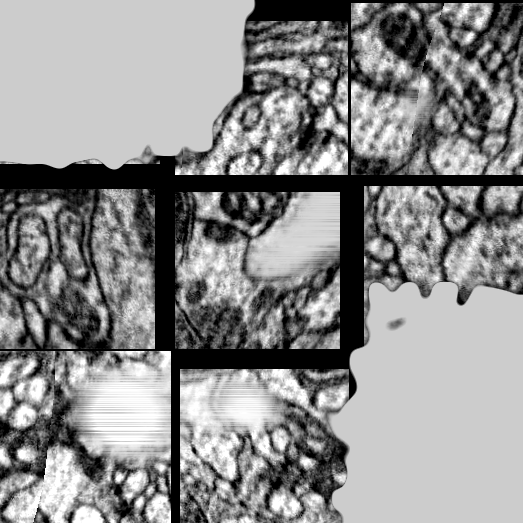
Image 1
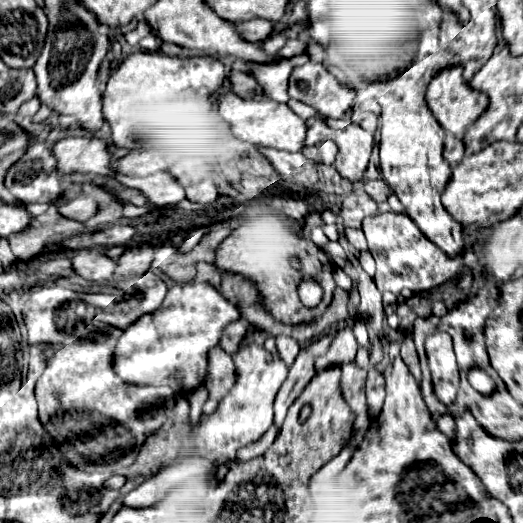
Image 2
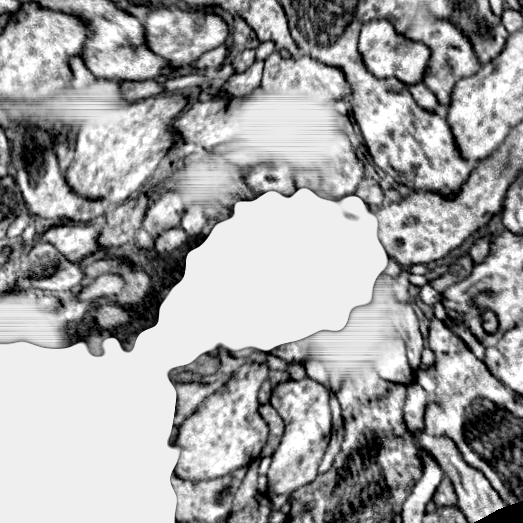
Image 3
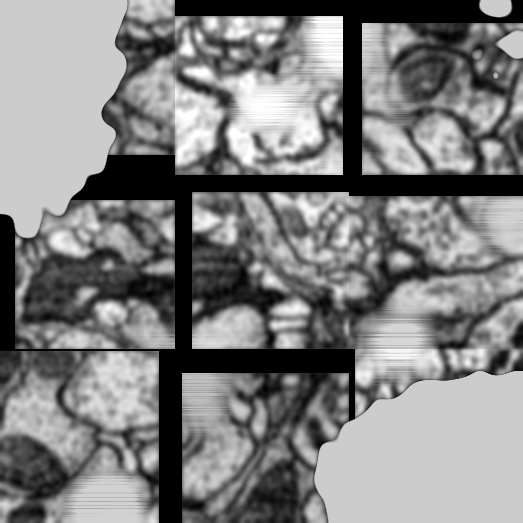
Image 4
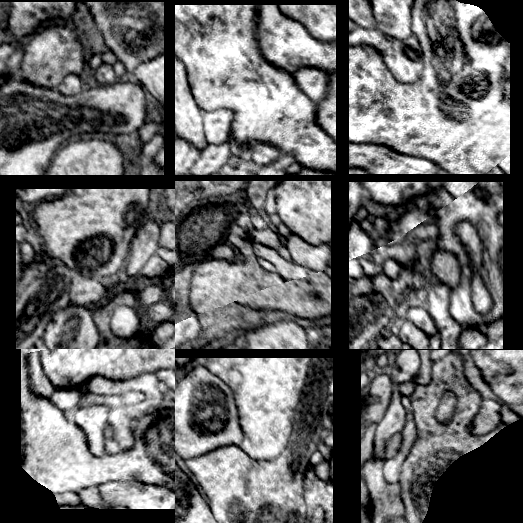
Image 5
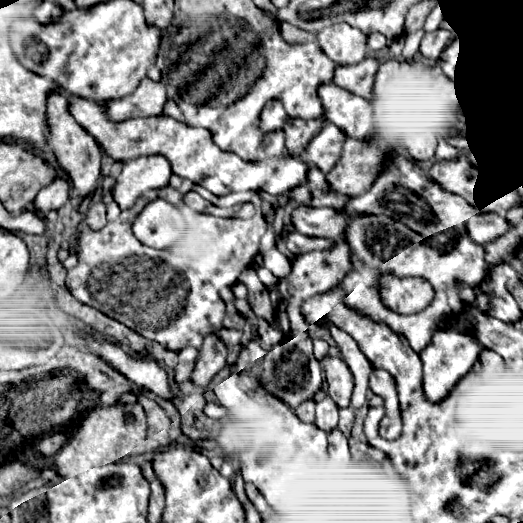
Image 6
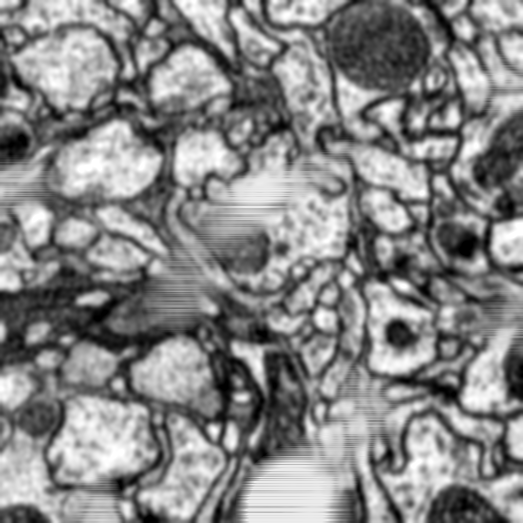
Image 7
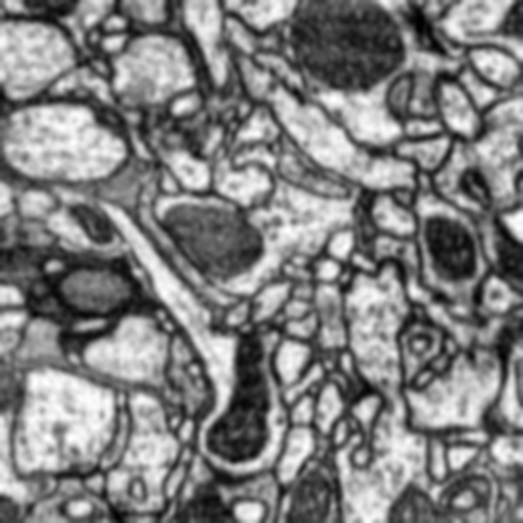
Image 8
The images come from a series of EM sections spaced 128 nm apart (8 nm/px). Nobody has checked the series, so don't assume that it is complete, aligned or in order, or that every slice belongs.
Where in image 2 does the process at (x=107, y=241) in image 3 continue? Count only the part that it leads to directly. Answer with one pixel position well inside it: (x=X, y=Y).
(x=139, y=164)

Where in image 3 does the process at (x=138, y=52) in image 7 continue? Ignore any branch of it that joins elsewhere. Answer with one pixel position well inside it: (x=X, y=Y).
(x=119, y=54)

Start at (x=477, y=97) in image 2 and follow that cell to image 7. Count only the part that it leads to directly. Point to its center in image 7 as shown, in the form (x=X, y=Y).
(x=410, y=181)

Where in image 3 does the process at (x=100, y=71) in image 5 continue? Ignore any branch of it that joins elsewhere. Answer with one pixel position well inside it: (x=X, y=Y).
(x=244, y=60)

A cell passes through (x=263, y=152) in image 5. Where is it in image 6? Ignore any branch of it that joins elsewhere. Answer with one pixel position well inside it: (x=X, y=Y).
(x=235, y=321)

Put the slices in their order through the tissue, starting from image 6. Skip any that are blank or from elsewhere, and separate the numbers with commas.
6, 8, 7, 4, 3, 2, 1, 5

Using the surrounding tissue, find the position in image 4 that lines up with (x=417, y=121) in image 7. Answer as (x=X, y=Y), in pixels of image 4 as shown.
(x=462, y=88)

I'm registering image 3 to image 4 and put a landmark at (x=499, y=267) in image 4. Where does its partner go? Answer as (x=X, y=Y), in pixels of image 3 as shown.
(x=498, y=147)

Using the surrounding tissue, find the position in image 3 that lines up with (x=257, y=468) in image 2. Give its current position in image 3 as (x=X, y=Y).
(x=344, y=470)

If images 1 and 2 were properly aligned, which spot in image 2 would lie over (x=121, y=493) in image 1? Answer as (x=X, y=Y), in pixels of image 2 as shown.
(x=336, y=257)

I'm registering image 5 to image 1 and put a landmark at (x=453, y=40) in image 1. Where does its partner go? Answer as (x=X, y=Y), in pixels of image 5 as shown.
(x=64, y=108)

